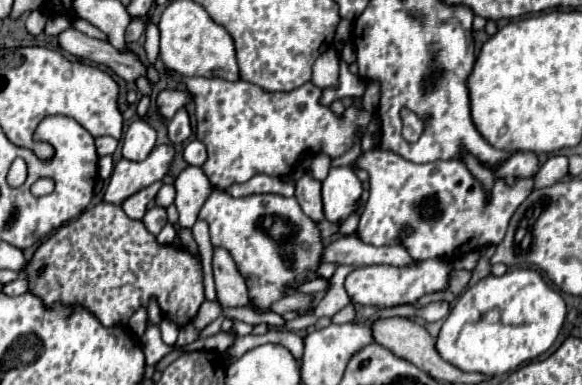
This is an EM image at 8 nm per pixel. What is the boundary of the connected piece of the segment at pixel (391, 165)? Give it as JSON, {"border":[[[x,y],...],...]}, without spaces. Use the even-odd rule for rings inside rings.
{"border":[[[372,149],[356,159],[356,167],[370,175],[370,199],[366,211],[360,215],[356,235],[374,247],[400,243],[416,261],[434,257],[454,261],[466,255],[466,251],[500,245],[510,217],[532,193],[532,179],[520,179],[514,187],[506,187],[502,179],[496,179],[490,203],[484,203],[480,183],[470,175],[460,159],[416,165],[392,151]],[[406,225],[412,229],[410,239],[398,239],[398,231]]]}

